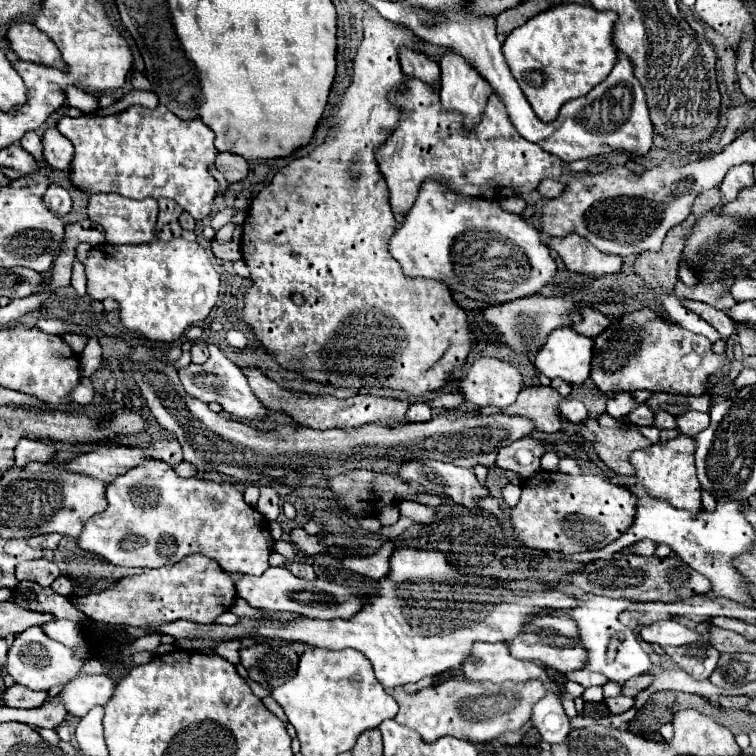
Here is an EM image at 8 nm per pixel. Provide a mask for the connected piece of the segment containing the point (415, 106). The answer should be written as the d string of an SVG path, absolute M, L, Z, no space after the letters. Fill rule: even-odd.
M406 80L404 84L406 86L402 86L398 92L392 94L394 104L398 104L400 112L402 112L400 124L392 132L390 140L386 140L386 144L376 150L376 160L378 160L382 176L386 178L394 214L406 216L412 210L412 206L416 202L416 194L420 192L420 186L428 178L436 178L448 190L464 194L464 196L502 200L508 196L528 194L528 192L536 190L540 180L544 180L544 178L556 180L560 176L562 160L558 156L542 150L540 146L528 142L526 138L522 138L516 132L516 128L512 128L512 122L508 120L508 114L504 112L504 104L500 104L500 98L496 94L492 94L488 98L488 104L486 104L486 110L482 116L484 120L480 122L480 128L476 128L476 132L472 132L472 136L468 136L468 132L460 132L460 124L456 124L456 120L452 120L452 116L444 116L444 112L440 112L440 98L436 96L438 88L428 88L428 84L420 84L418 80Z

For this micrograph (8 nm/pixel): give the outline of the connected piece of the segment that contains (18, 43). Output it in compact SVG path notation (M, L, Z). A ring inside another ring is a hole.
M30 22L12 24L8 30L8 42L10 48L20 56L20 60L50 66L56 70L68 68L52 40Z

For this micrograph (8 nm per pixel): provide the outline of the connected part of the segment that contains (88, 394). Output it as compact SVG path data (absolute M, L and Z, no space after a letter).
M82 378L76 390L70 394L70 398L78 404L92 404L94 402L94 386L88 378Z

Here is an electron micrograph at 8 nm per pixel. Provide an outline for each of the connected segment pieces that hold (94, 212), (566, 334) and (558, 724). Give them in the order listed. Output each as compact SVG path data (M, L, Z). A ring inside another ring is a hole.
M90 194L88 198L88 218L100 224L106 232L106 242L112 246L142 244L156 240L156 210L158 202L154 198L132 200L120 194Z
M570 326L558 328L548 334L544 346L536 352L534 366L540 374L548 378L562 378L568 384L582 384L590 374L590 360L592 360L592 338L572 332Z
M548 690L548 694L534 706L530 720L536 726L536 730L540 732L542 740L546 740L550 744L564 742L570 732L568 716L566 716L558 696L552 690Z

